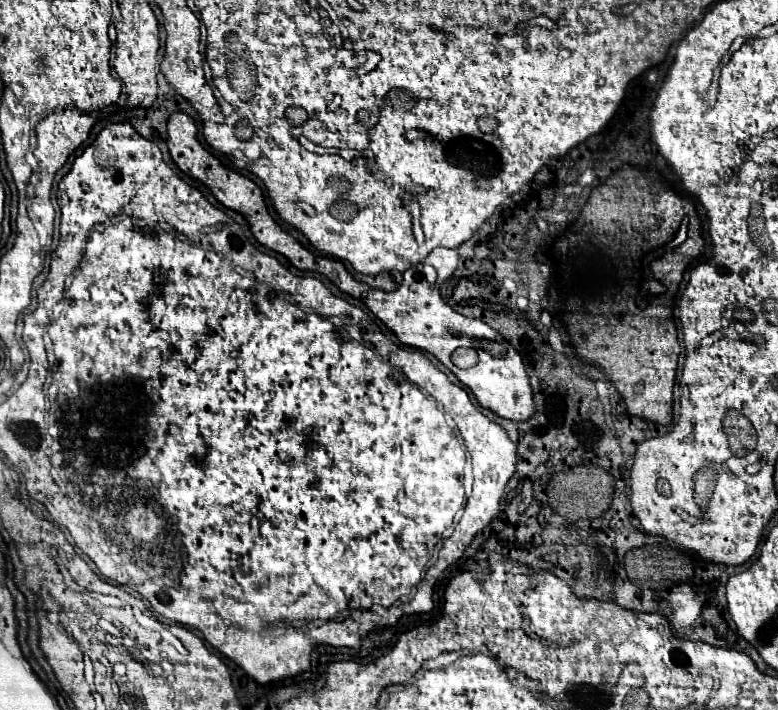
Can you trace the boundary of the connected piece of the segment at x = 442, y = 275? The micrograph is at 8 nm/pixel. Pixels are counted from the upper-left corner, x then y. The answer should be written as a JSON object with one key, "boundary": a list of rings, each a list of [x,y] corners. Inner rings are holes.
{"boundary":[[[435,248],[435,250],[425,258],[423,266],[425,266],[425,264],[435,264],[435,270],[437,270],[437,274],[439,274],[437,280],[445,280],[445,278],[449,278],[449,276],[455,272],[455,268],[457,268],[457,258],[459,258],[457,250]]]}

